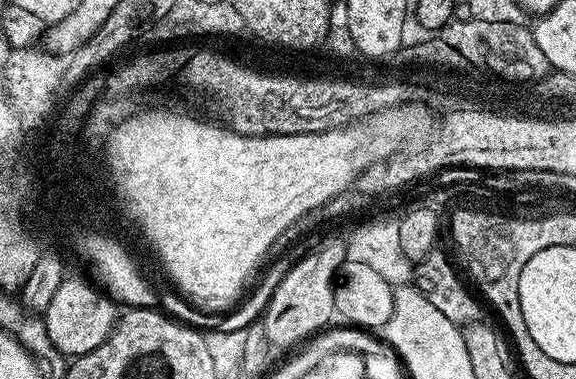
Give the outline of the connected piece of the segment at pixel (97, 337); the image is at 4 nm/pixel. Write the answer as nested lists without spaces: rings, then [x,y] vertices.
[[[66,276],[43,312],[51,343],[69,359],[81,357],[87,351],[95,351],[95,347],[99,347],[99,343],[107,339],[107,335],[117,324],[118,306],[96,284],[88,283],[81,277]]]

